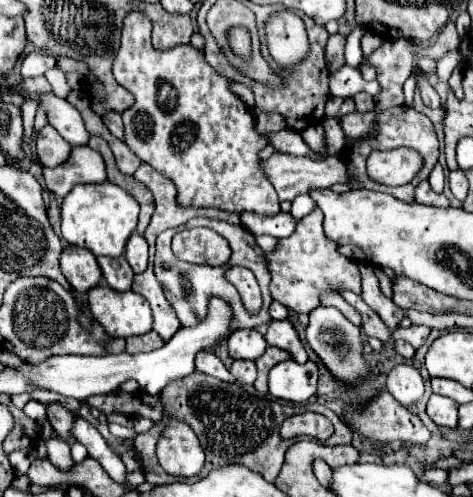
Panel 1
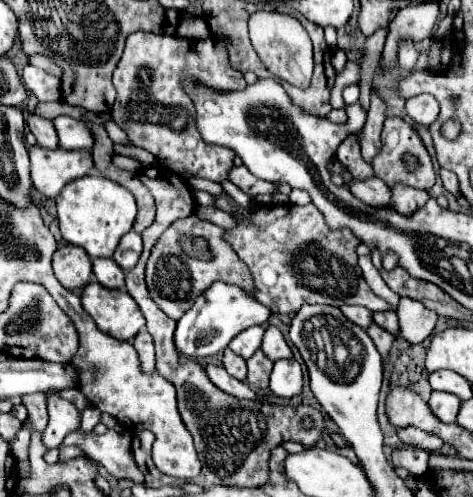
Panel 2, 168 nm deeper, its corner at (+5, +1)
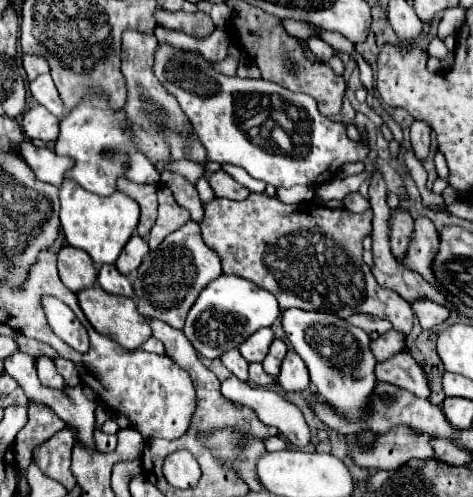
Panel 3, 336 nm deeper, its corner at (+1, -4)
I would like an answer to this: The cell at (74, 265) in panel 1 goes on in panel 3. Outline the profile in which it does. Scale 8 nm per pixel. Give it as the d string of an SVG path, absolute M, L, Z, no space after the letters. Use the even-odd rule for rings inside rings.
M67 245L59 251L59 277L67 289L79 293L95 285L97 267L85 251Z

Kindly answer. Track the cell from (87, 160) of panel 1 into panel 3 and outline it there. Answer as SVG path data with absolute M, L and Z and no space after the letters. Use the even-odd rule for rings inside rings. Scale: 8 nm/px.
M25 141L21 145L21 155L25 157L39 181L51 183L55 187L61 187L65 173L69 171L69 167L75 165L73 159L57 155L51 147L35 147L31 141Z

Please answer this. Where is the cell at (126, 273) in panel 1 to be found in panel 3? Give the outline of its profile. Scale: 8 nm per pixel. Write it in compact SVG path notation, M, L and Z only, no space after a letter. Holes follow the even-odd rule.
M101 265L97 283L99 283L107 293L125 295L125 297L131 297L131 295L133 295L133 287L131 287L129 279L127 279L125 275L121 275L115 265Z

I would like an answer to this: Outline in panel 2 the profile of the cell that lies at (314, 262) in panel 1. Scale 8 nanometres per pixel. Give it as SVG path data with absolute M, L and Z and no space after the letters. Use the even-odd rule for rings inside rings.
M223 192L215 196L215 208L225 210L237 220L233 230L225 230L225 240L251 270L255 298L273 314L291 314L303 304L359 304L373 312L391 310L391 306L367 286L357 266L357 246L361 242L357 242L349 230L329 230L323 214L313 204L251 204L243 208Z

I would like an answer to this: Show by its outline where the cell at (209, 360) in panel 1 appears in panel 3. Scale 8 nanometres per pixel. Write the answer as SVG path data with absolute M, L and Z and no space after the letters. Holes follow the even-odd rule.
M229 377L229 379L225 379L225 381L221 383L221 393L223 393L229 401L233 401L233 403L237 403L237 405L251 407L265 425L277 427L279 433L281 433L285 439L289 439L293 445L305 447L305 445L311 441L311 433L309 433L309 427L307 427L307 423L305 423L305 419L303 419L303 413L301 413L293 403L289 403L287 399L283 399L279 393L275 393L273 389L267 389L267 387L251 387L249 383L239 381L237 377Z

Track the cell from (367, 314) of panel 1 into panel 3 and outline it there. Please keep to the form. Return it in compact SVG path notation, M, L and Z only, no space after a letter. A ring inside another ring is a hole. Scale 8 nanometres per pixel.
M401 351L401 353L389 357L387 361L379 363L375 377L381 383L391 383L401 389L407 389L407 391L415 393L417 397L429 397L427 377L407 351Z

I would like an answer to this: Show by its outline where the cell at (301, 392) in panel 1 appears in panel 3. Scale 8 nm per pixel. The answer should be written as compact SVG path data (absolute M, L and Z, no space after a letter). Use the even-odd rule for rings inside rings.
M289 351L287 357L283 359L281 373L279 373L277 381L283 387L283 391L287 391L287 393L307 389L307 385L309 385L309 373L307 373L305 363L301 361L301 357L295 351Z

